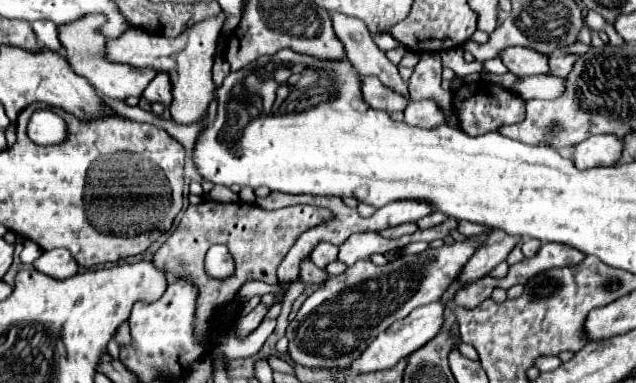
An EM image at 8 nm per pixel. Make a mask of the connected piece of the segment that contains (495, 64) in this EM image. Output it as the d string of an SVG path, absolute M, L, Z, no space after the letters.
M492 58L492 60L482 62L482 68L484 68L484 72L486 72L486 74L506 74L506 72L508 72L500 58Z

